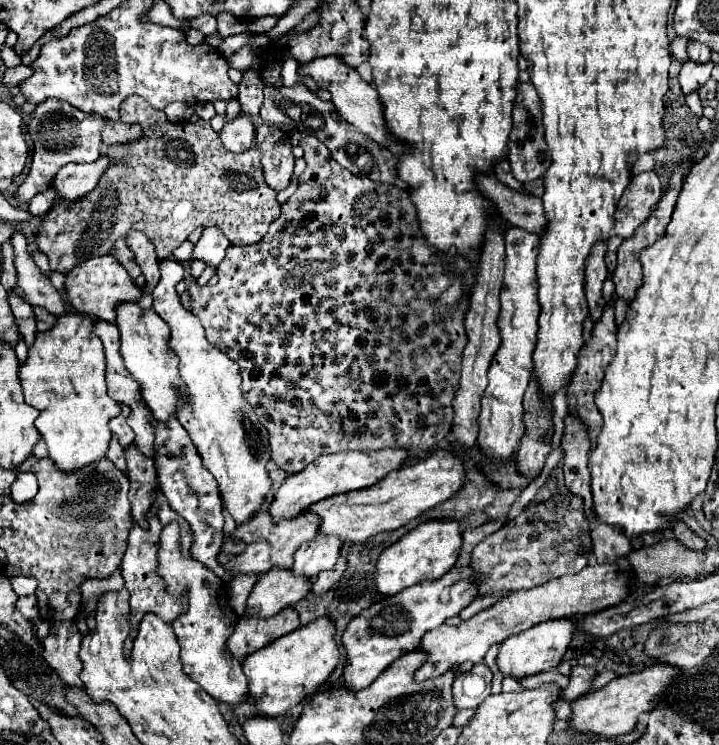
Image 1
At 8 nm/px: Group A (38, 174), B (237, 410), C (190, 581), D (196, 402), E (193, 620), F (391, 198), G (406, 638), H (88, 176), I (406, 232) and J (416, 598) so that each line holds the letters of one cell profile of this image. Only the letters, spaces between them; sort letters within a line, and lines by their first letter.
A
B D
C E
F I
G J
H

